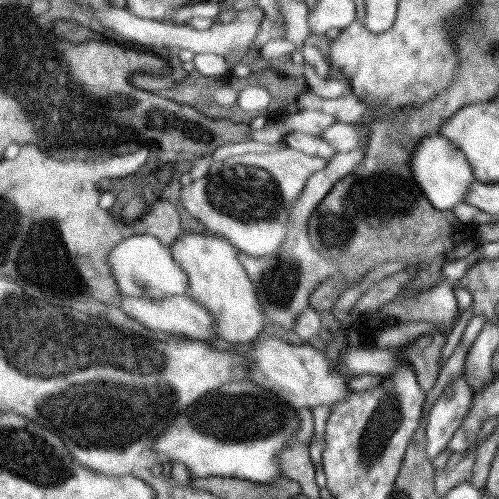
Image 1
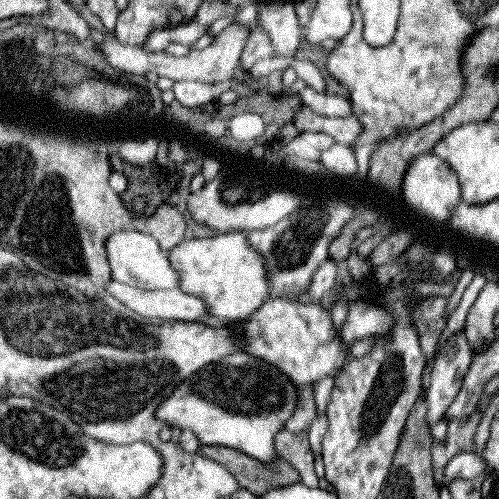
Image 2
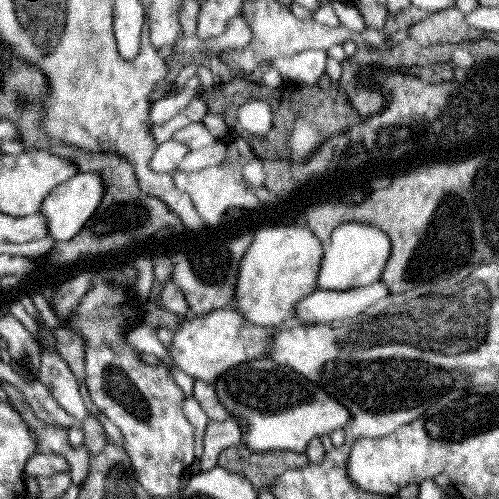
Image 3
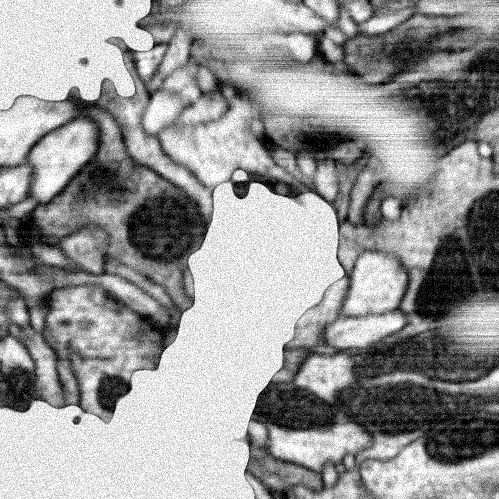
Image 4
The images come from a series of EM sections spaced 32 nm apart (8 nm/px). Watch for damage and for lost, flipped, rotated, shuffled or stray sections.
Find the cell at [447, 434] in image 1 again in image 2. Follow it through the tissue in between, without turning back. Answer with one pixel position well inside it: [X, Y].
[447, 375]

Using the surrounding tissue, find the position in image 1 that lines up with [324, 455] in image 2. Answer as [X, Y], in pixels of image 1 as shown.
[326, 467]

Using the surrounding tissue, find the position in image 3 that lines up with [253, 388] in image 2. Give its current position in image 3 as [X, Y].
[250, 388]

